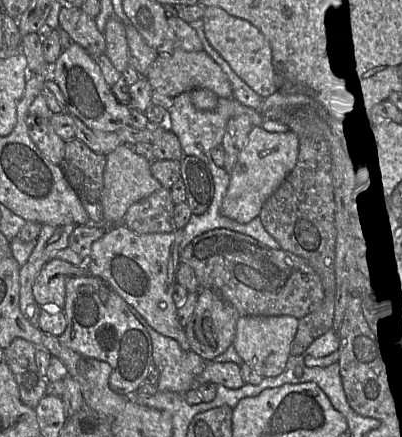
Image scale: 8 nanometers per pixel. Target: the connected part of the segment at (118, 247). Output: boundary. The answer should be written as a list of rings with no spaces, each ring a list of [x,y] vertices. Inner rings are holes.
[[[119,224],[106,230],[104,236],[92,244],[86,267],[91,276],[103,280],[129,306],[140,313],[155,331],[175,339],[183,350],[189,351],[191,346],[184,328],[178,321],[177,306],[173,300],[182,238],[183,230],[140,235],[124,224]]]

